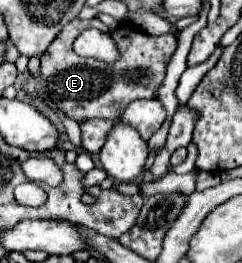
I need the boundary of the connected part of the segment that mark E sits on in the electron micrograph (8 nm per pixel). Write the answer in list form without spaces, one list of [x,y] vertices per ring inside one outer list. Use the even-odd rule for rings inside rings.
[[[97,18],[93,20],[71,20],[65,24],[65,28],[59,32],[59,36],[51,42],[47,52],[41,56],[41,66],[39,66],[39,76],[29,76],[23,84],[23,90],[31,98],[43,100],[43,82],[47,96],[55,102],[57,110],[63,112],[65,116],[73,118],[75,122],[85,122],[91,118],[107,118],[107,120],[117,120],[123,112],[123,108],[131,100],[139,98],[155,98],[155,88],[161,84],[167,62],[171,54],[175,52],[177,38],[173,34],[163,34],[163,36],[151,36],[141,32],[135,26],[129,26],[127,22],[121,22],[117,30],[113,30],[113,40],[119,46],[121,58],[115,64],[103,64],[93,58],[81,58],[73,52],[73,40],[77,34],[81,34],[87,28],[99,28],[109,32],[109,28],[99,22]]]

